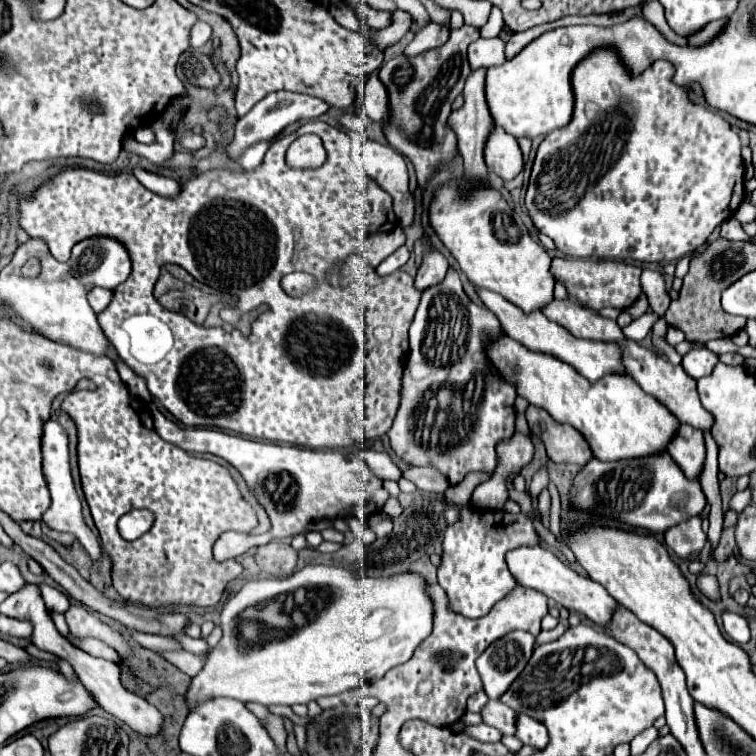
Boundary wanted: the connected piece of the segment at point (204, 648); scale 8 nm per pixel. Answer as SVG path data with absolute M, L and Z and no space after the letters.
M175 635L175 639L179 639L181 645L183 645L183 649L189 651L189 653L193 653L193 655L207 655L211 651L211 647L207 645L205 639L191 639L187 635Z

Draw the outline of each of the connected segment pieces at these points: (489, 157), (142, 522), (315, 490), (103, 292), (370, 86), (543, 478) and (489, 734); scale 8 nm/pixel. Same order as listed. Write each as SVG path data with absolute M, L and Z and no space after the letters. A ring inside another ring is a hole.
M495 125L495 131L487 137L487 147L483 153L487 169L497 173L501 179L513 179L523 169L523 155L517 139L503 127Z
M147 509L129 511L119 521L119 533L127 541L134 541L141 533L149 531L153 525L153 513Z
M149 404L152 413L154 428L161 439L167 443L173 443L187 453L211 453L225 461L229 461L245 479L249 485L249 491L257 497L257 501L263 505L263 509L269 515L271 521L271 539L285 539L293 537L297 533L305 531L305 525L311 521L321 519L337 519L345 515L351 507L363 507L367 501L365 485L367 477L371 479L371 469L367 471L367 461L359 455L345 455L341 451L325 449L303 449L293 445L277 445L277 443L265 443L247 439L241 435L231 435L215 429L201 429L201 427L179 427L175 421L167 419L155 406ZM267 477L279 477L281 485L273 487L273 495L265 495L263 483Z
M91 287L87 299L89 299L89 303L91 303L91 307L93 307L95 313L98 314L111 303L113 291L111 289L105 289L105 287Z
M375 73L367 77L365 83L365 113L371 121L385 125L389 117L389 101L387 101L387 87L379 81Z
M539 469L539 471L533 475L533 481L531 481L531 485L529 485L529 495L531 495L531 497L539 495L539 491L547 487L547 483L549 483L549 473L547 473L547 469Z
M485 723L481 725L473 725L473 727L463 727L461 733L467 733L479 741L499 741L501 739L501 733L495 729L495 727L489 727Z

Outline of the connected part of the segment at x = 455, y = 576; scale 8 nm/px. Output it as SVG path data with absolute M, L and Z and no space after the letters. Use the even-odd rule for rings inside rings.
M459 507L459 521L447 525L443 531L443 555L437 569L439 585L447 591L451 609L469 619L485 617L497 601L507 597L519 583L511 575L505 555L515 547L539 545L539 533L535 519L541 521L539 509L533 509L533 517L523 513L513 515L505 509L499 511L475 511Z

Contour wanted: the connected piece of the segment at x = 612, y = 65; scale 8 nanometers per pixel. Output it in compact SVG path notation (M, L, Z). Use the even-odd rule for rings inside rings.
M597 47L593 53L583 57L579 65L571 71L571 89L575 95L575 107L573 117L567 127L561 127L553 133L549 133L539 149L537 157L533 161L531 179L525 195L525 207L529 211L529 217L533 219L535 227L551 237L555 241L555 247L575 259L633 259L633 261L645 261L645 263L669 263L677 261L693 251L697 251L707 237L713 233L717 225L731 219L739 205L745 199L745 165L741 159L741 139L737 133L733 133L731 125L709 107L697 105L689 99L685 87L673 83L675 69L667 61L655 61L645 71L635 75L627 65L623 65L623 59L619 53L615 53L613 47Z

